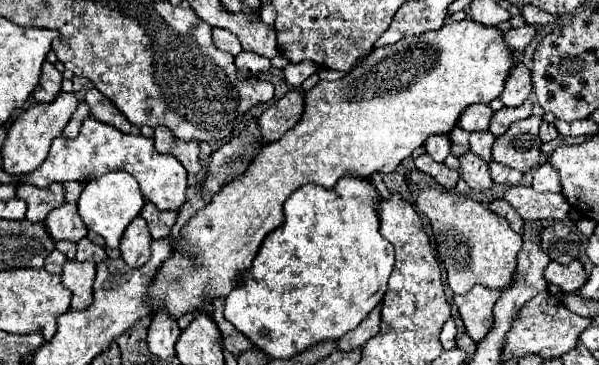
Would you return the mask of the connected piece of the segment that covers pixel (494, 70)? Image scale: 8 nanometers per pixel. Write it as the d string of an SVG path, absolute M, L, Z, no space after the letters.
M464 18L460 22L446 22L436 32L408 36L392 46L376 48L364 64L354 66L342 80L320 80L304 94L306 108L300 122L280 140L264 146L248 172L224 186L224 190L220 190L220 194L216 194L208 206L198 210L188 226L182 228L180 240L174 240L174 256L162 264L156 282L150 288L154 312L166 306L174 318L180 318L186 312L202 308L204 298L212 302L214 298L228 296L238 278L236 274L250 268L266 234L284 222L282 206L294 190L308 182L330 190L336 180L346 174L368 178L374 172L394 172L396 166L422 146L428 136L450 132L466 106L488 104L498 98L512 66L514 54L504 44L504 32Z

